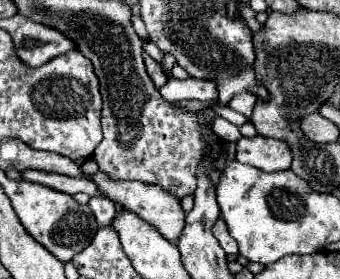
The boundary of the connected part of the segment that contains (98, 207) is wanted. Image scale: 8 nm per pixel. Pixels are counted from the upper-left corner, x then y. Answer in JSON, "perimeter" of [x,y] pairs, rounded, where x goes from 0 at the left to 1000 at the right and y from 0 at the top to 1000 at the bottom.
{"perimeter":[[[271,706],[259,735],[276,756],[288,799],[300,799],[300,806],[324,806],[335,771],[341,771],[341,756],[347,756],[341,735],[318,706]]]}

